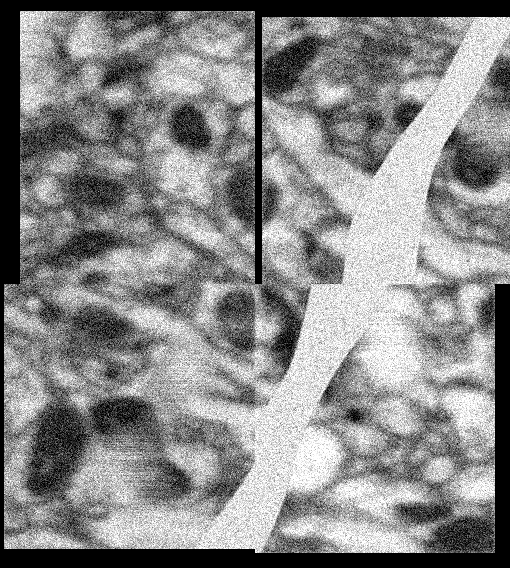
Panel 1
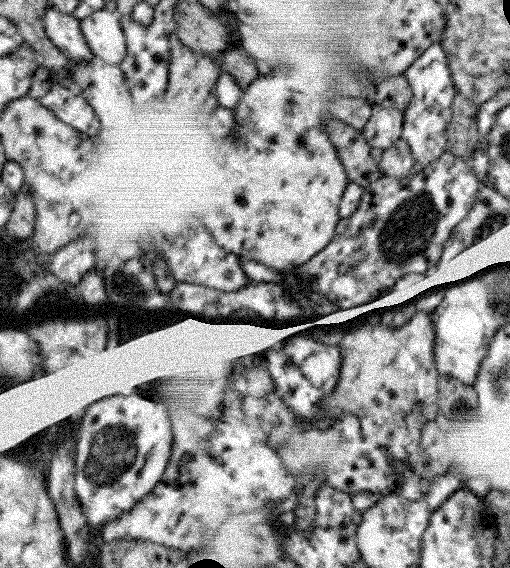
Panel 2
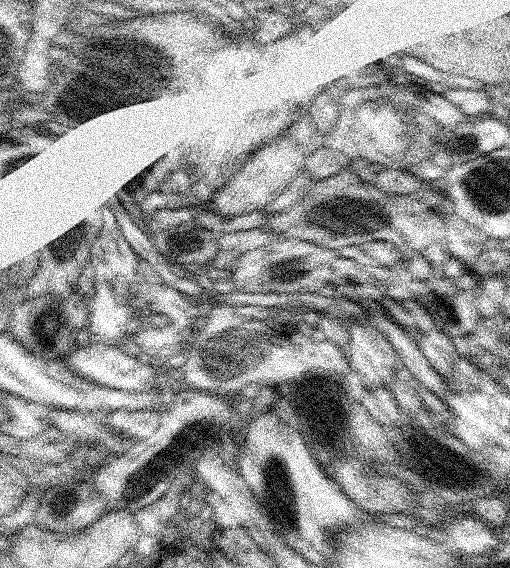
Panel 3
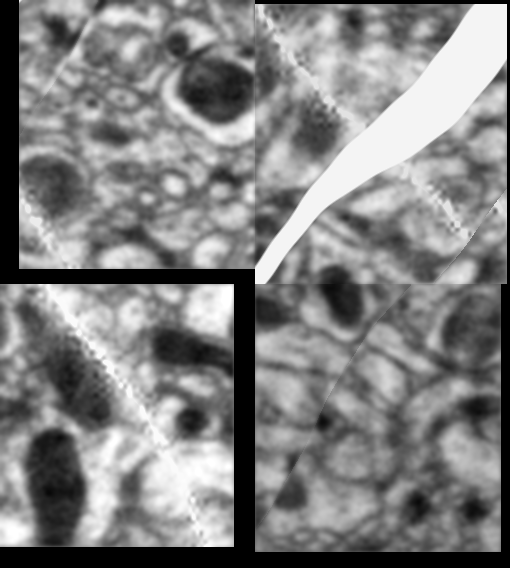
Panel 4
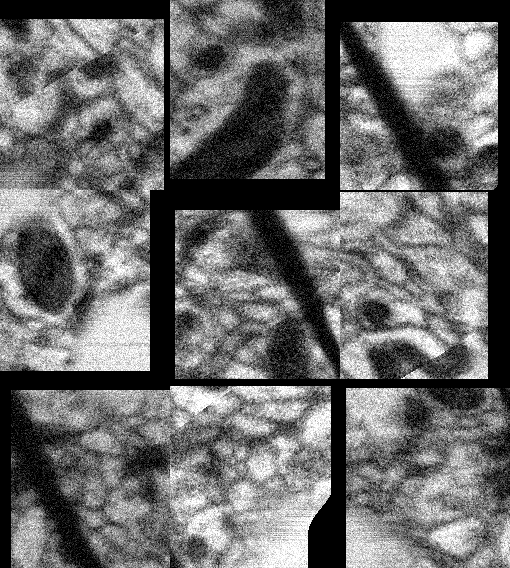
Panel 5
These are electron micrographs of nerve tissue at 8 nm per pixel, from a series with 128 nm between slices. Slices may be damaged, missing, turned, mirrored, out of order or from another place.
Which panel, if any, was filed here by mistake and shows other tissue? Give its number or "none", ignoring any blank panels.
2

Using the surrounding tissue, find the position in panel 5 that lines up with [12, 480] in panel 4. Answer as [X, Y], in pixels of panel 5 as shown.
[221, 93]

